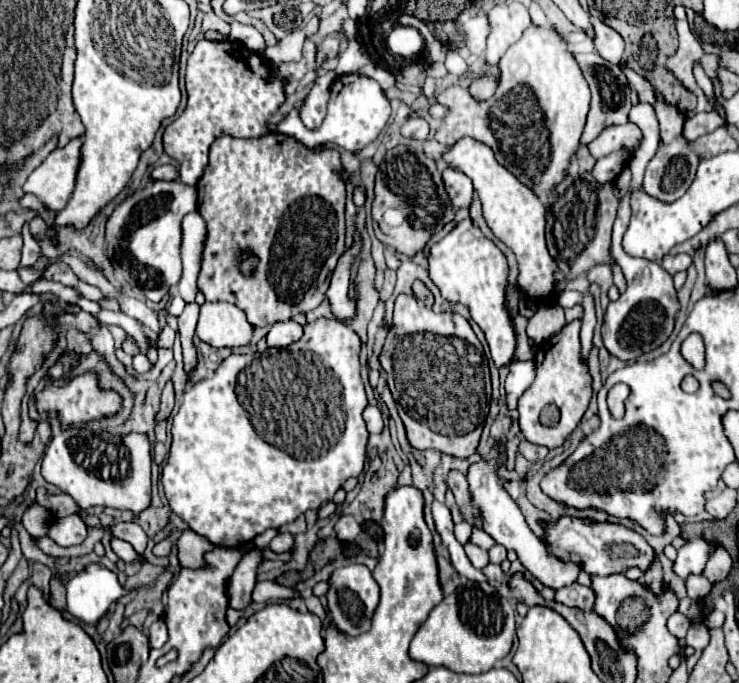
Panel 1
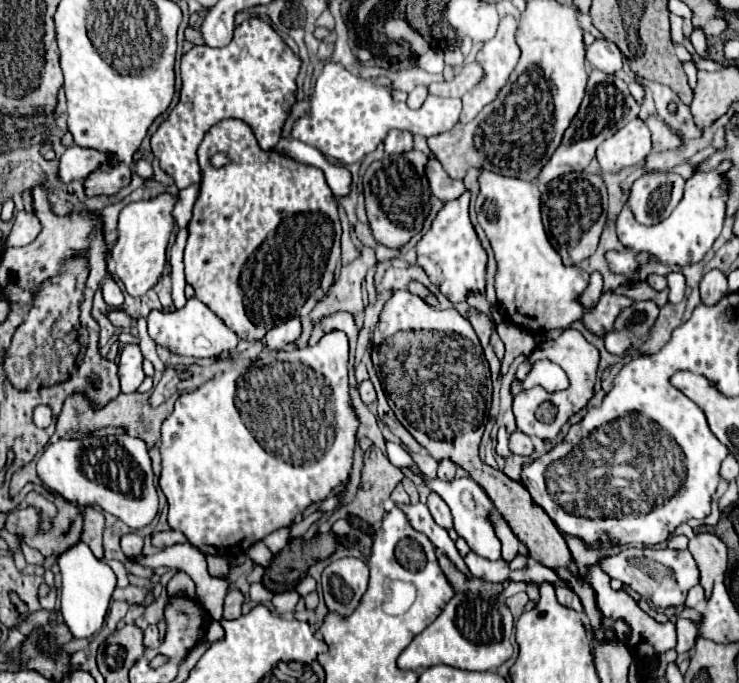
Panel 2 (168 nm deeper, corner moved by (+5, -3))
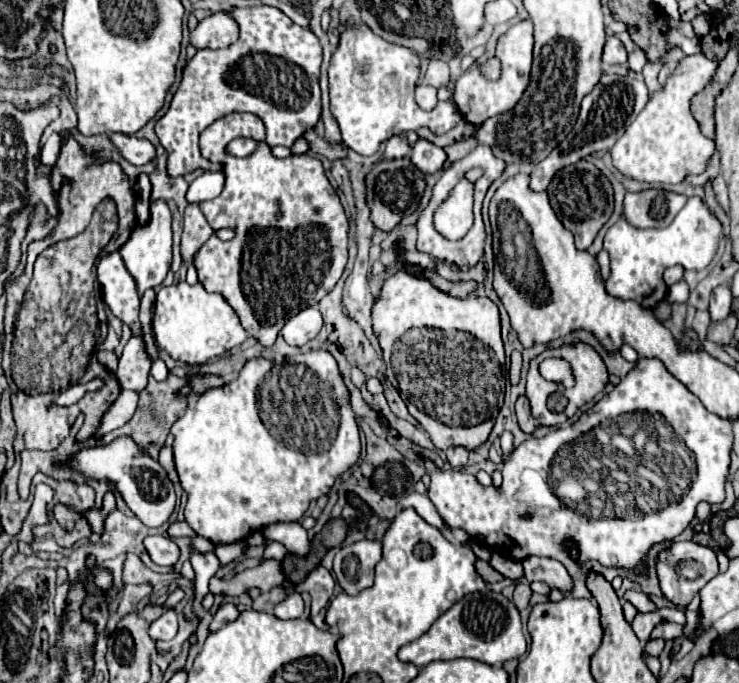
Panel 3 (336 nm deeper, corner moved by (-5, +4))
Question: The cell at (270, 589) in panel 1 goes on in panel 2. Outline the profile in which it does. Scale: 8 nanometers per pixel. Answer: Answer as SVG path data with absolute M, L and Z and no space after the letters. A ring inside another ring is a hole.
M286 591L286 593L276 593L274 599L272 599L272 605L276 607L276 613L278 615L286 615L286 613L292 613L296 603L298 603L300 595L296 591Z

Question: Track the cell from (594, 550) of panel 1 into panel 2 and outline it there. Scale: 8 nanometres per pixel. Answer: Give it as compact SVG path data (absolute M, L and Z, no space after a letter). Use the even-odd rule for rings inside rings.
M626 547L626 549L622 549L622 553L604 559L602 571L614 579L620 579L624 585L628 585L630 589L640 593L644 599L648 599L658 609L684 605L688 589L700 581L698 565L696 565L696 561L688 549L676 551L676 549Z

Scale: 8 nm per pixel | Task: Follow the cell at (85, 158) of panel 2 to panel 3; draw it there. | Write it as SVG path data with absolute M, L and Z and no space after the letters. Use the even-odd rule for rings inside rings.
M110 134L110 142L118 150L122 158L126 158L134 166L142 166L146 162L152 162L156 156L154 146L148 140L128 136L128 134Z

